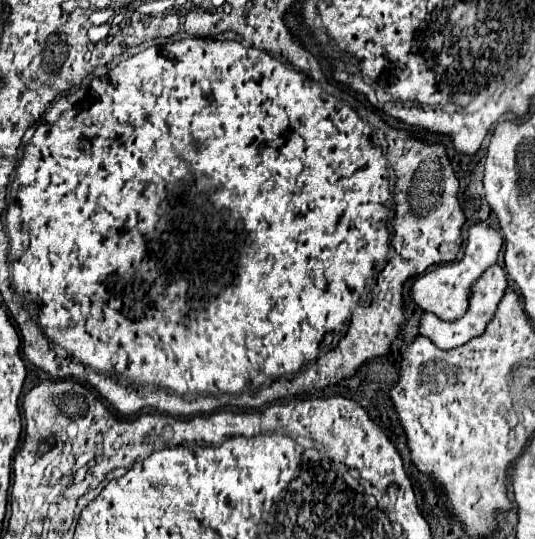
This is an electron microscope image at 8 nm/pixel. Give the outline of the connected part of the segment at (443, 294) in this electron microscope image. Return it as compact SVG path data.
M477 222L469 228L469 234L467 234L467 246L465 246L465 252L461 256L461 260L457 262L451 262L451 264L445 264L445 266L439 266L435 270L429 270L425 272L423 276L419 276L411 290L409 290L409 296L413 300L413 304L417 308L421 308L423 312L431 312L435 314L437 318L441 320L457 320L459 316L463 316L463 312L467 310L467 302L469 302L469 288L471 284L489 268L497 262L497 256L499 256L499 250L501 250L501 244L503 244L503 238L501 234L491 228L487 222Z

